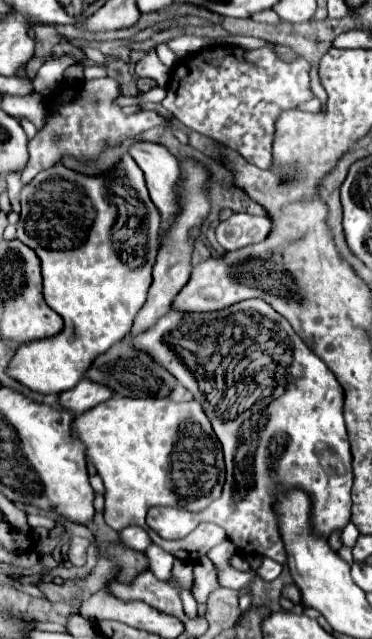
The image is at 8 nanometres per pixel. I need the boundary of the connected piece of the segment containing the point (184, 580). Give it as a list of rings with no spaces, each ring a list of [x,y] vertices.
[[[176,559],[176,565],[174,565],[174,577],[178,583],[182,583],[184,587],[190,587],[192,585],[192,565],[182,561],[182,559]]]

